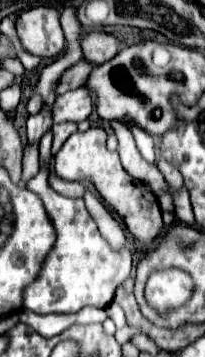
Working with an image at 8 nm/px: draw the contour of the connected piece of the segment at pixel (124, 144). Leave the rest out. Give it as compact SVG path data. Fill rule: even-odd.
M113 119L109 125L111 125L113 133L115 133L117 139L119 139L119 149L117 149L117 151L119 151L119 157L121 157L123 167L125 167L135 179L143 181L153 193L157 193L157 191L161 191L161 189L167 189L167 191L171 193L171 189L169 189L169 185L165 183L161 171L159 171L155 165L147 163L147 161L141 157L141 153L137 151L135 141L133 141L133 133L131 133L129 125L123 123L123 121L117 121L117 119Z

